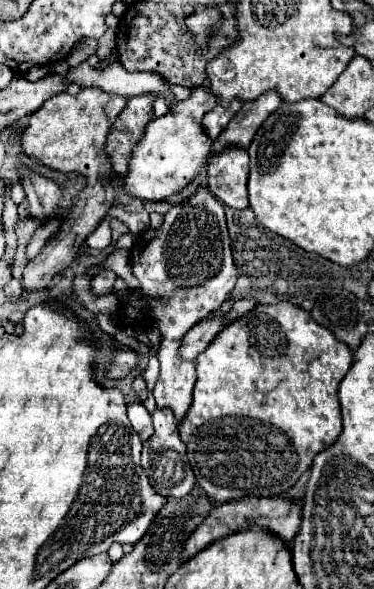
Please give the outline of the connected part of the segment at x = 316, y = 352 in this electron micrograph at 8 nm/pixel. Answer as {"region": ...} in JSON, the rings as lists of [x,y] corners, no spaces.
{"region":[[[283,301],[277,305],[255,305],[255,309],[249,311],[245,317],[223,327],[221,333],[211,341],[211,345],[195,361],[197,383],[195,383],[195,391],[193,391],[193,405],[179,425],[179,435],[181,435],[181,441],[187,445],[187,457],[189,457],[193,471],[195,471],[197,485],[217,503],[237,501],[243,497],[279,497],[279,495],[285,495],[299,481],[299,477],[311,467],[315,455],[321,453],[323,449],[329,449],[337,441],[337,437],[341,435],[341,407],[339,407],[337,389],[339,389],[341,379],[349,371],[351,363],[353,363],[353,353],[349,351],[349,347],[345,343],[337,341],[337,337],[329,329],[321,327],[311,317],[311,313],[303,311],[301,307],[295,307],[293,303]]]}

